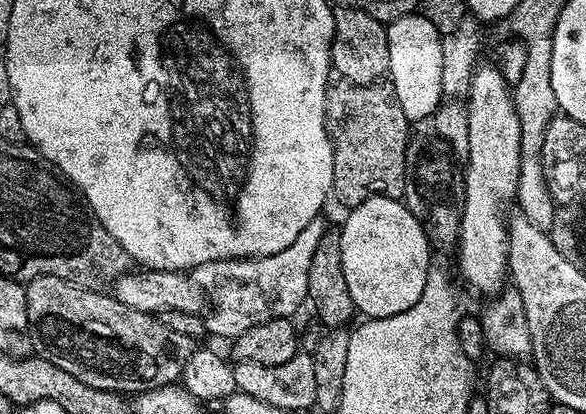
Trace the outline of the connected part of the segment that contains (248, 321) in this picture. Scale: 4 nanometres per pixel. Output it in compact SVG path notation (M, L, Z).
M322 217L314 220L285 248L264 258L230 258L213 260L209 264L195 266L189 272L193 284L201 288L209 303L207 334L233 340L257 324L265 324L274 318L291 318L299 310L299 305L308 301L309 264L317 244L321 244L325 227Z

